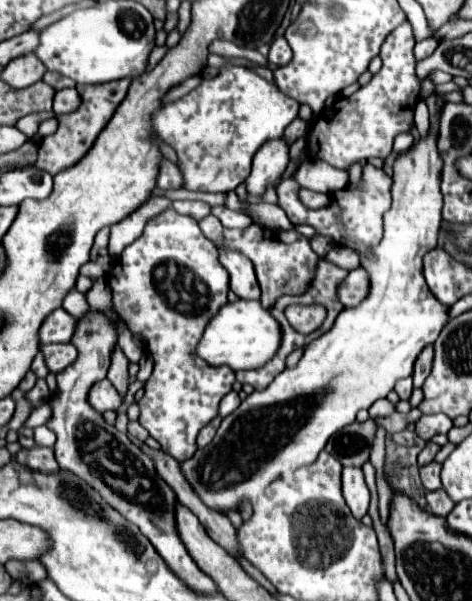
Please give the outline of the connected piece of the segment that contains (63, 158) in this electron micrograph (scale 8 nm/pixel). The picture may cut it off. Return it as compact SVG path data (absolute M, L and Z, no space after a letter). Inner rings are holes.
M119 79L113 83L103 83L103 85L85 85L85 87L77 87L83 89L83 105L79 107L79 111L67 113L59 119L59 129L53 135L47 135L39 149L37 149L37 159L35 163L31 163L37 169L43 169L51 175L57 175L63 169L73 167L75 163L79 163L87 151L93 147L97 135L101 133L101 129L109 123L109 119L113 117L115 109L121 105L121 101L127 95L131 79Z

